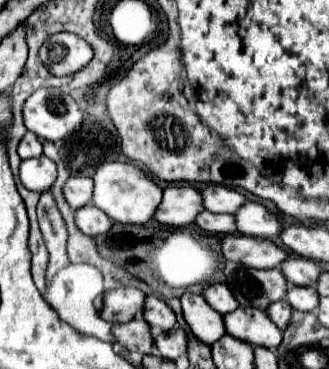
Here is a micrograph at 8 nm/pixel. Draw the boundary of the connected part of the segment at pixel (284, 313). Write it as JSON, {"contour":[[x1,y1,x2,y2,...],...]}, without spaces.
{"contour":[[280,299,278,303,270,303,270,305,264,309,264,313,270,317,270,321,276,323,278,329,284,329,286,323,290,321,292,309,290,309,290,305,288,305,284,299]]}

